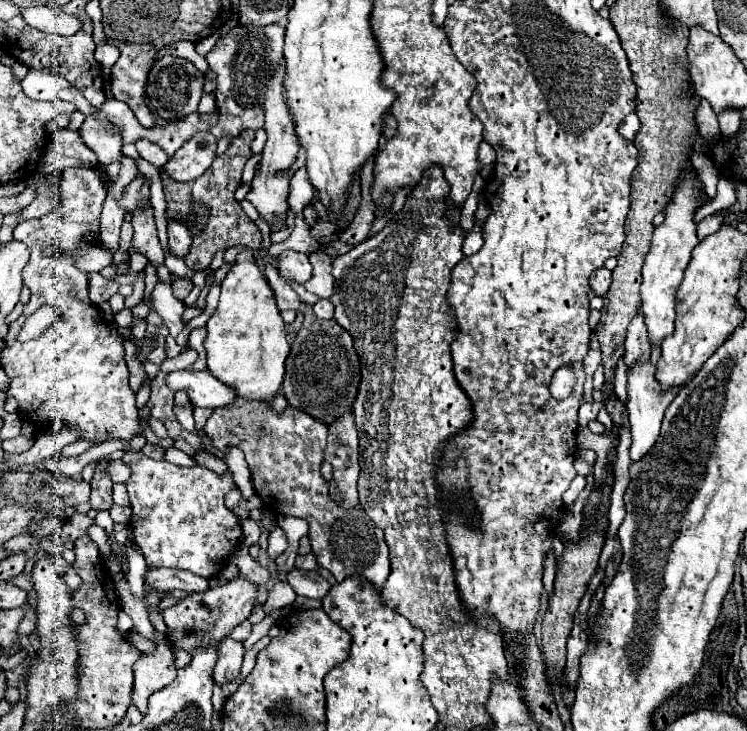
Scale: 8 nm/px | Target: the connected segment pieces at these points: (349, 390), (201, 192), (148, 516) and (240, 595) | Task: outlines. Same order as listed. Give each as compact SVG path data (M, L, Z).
M261 247L261 259L265 265L267 281L269 281L271 289L275 291L277 307L293 309L293 303L297 301L295 309L301 311L305 317L299 335L293 339L293 355L289 353L289 357L285 361L287 371L285 371L281 389L291 407L303 409L305 413L309 413L329 425L329 421L333 421L333 417L337 417L337 413L341 413L341 409L351 409L353 399L357 397L357 385L361 381L361 371L359 371L359 357L353 347L353 339L345 329L341 329L341 325L337 325L335 319L323 321L323 319L315 317L313 305L303 303L299 299L299 295L291 289L291 285L285 285L285 281L281 281L281 277L277 277L275 259L267 255L265 247Z
M247 131L247 133L241 133L239 137L235 137L235 141L229 145L229 149L221 157L217 157L213 161L213 165L195 181L179 183L179 181L173 181L171 177L165 177L165 173L161 175L161 183L163 183L163 191L165 191L165 199L167 199L167 217L181 217L185 223L189 223L191 199L201 201L211 209L211 219L209 219L205 231L197 233L193 237L191 251L185 257L187 267L191 267L193 271L205 271L209 267L213 255L219 249L227 249L227 247L235 247L235 245L245 245L249 249L261 247L261 233L259 233L257 225L243 213L241 205L233 197L235 189L241 185L243 167L245 167L247 159L251 157L253 139L255 139L253 131Z
M125 453L121 461L131 467L131 477L125 483L133 511L131 529L133 541L143 553L147 567L177 567L205 579L211 579L213 575L221 573L223 565L229 561L231 551L235 551L241 543L241 525L223 503L225 493L235 487L231 473L219 477L199 465L177 467L167 461L153 461L143 453Z
M235 577L227 585L213 587L205 593L193 593L187 599L183 599L179 605L173 605L163 611L163 621L171 631L169 641L177 649L183 649L187 653L193 653L197 647L219 649L221 641L229 637L231 631L251 615L255 599L257 599L257 587L243 581L241 577Z

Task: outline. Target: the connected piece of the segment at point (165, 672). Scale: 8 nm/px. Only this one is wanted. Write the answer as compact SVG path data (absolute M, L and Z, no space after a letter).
M161 633L155 635L153 645L153 651L141 653L137 663L133 665L133 705L141 713L145 713L149 695L157 689L167 687L177 675L177 669L173 665L175 649L165 643L165 637Z

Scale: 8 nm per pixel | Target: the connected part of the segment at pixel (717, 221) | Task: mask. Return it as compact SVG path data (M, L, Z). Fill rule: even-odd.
M717 213L717 215L709 215L709 217L701 219L701 221L697 223L697 237L699 237L699 239L705 239L707 235L711 235L711 233L719 231L719 229L721 229L721 225L723 225L723 217L721 217L719 213Z

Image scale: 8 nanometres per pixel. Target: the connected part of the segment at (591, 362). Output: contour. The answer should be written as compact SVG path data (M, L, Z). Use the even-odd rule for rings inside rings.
M589 350L588 354L584 358L584 366L586 372L585 381L585 401L593 401L593 371L595 371L602 361L601 351Z

